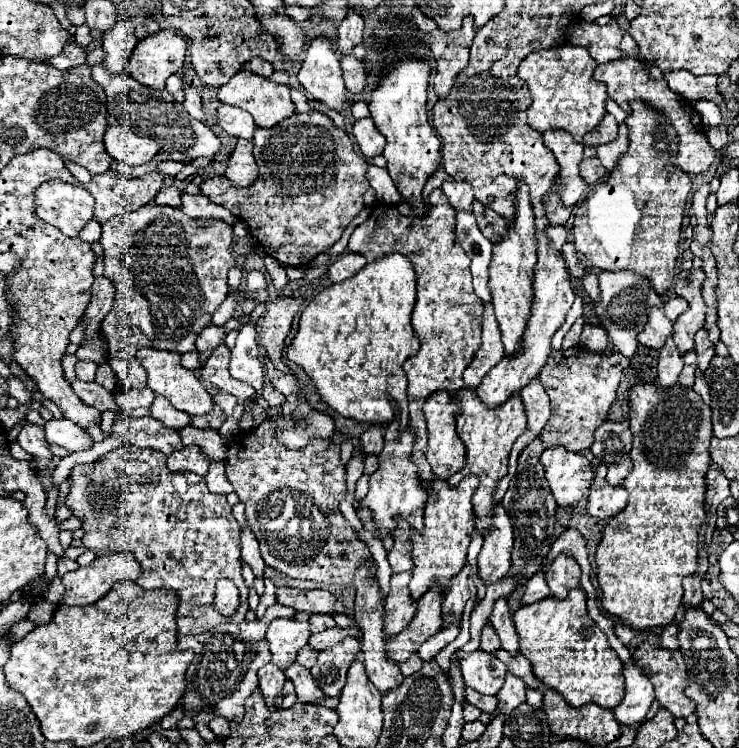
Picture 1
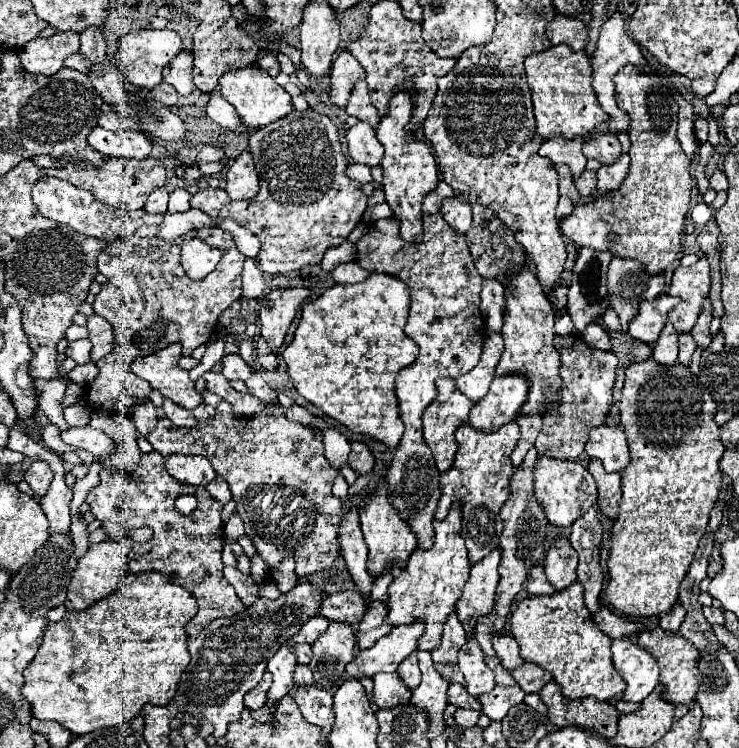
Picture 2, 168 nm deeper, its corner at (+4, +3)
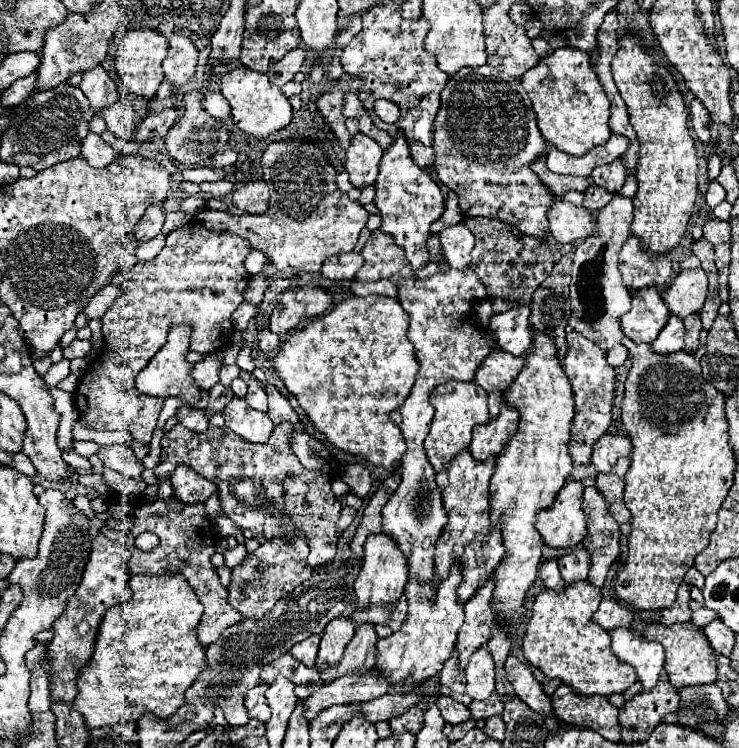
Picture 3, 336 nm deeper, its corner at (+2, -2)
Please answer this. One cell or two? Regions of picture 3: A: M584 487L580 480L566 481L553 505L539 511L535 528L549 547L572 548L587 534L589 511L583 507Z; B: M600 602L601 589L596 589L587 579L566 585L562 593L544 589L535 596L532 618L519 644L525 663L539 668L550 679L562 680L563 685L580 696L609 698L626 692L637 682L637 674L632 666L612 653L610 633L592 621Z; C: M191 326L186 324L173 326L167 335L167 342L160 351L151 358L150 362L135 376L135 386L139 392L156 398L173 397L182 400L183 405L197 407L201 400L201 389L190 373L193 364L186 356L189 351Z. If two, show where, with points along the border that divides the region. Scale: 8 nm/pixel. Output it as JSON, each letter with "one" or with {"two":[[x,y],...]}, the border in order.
{"A":"one","B":"one","C":"one"}

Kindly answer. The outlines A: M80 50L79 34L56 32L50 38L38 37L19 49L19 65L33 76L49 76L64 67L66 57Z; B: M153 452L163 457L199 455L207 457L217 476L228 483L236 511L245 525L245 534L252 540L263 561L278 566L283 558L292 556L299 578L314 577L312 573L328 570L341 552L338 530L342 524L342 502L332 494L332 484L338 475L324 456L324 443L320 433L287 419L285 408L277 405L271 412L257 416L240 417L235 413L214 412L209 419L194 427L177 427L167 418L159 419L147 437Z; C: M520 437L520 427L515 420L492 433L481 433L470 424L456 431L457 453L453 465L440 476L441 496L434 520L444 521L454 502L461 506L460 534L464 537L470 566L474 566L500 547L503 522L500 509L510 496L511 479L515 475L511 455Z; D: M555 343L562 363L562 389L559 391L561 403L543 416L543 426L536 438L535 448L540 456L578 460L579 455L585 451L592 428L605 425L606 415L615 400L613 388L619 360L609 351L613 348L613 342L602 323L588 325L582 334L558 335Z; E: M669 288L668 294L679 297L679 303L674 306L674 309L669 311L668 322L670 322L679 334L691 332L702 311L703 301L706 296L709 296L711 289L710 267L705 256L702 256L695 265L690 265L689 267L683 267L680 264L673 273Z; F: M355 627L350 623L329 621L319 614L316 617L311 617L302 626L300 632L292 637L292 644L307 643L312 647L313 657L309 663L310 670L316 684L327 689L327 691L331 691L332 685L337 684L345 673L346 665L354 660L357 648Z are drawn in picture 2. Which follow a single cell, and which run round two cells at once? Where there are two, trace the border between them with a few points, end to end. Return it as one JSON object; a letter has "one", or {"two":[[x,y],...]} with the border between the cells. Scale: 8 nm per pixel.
{"A":"one","B":"one","C":"one","D":{"two":[[581,334],[583,340],[590,346],[608,350]]},"E":"one","F":{"two":[[330,621],[327,627],[310,645]]}}

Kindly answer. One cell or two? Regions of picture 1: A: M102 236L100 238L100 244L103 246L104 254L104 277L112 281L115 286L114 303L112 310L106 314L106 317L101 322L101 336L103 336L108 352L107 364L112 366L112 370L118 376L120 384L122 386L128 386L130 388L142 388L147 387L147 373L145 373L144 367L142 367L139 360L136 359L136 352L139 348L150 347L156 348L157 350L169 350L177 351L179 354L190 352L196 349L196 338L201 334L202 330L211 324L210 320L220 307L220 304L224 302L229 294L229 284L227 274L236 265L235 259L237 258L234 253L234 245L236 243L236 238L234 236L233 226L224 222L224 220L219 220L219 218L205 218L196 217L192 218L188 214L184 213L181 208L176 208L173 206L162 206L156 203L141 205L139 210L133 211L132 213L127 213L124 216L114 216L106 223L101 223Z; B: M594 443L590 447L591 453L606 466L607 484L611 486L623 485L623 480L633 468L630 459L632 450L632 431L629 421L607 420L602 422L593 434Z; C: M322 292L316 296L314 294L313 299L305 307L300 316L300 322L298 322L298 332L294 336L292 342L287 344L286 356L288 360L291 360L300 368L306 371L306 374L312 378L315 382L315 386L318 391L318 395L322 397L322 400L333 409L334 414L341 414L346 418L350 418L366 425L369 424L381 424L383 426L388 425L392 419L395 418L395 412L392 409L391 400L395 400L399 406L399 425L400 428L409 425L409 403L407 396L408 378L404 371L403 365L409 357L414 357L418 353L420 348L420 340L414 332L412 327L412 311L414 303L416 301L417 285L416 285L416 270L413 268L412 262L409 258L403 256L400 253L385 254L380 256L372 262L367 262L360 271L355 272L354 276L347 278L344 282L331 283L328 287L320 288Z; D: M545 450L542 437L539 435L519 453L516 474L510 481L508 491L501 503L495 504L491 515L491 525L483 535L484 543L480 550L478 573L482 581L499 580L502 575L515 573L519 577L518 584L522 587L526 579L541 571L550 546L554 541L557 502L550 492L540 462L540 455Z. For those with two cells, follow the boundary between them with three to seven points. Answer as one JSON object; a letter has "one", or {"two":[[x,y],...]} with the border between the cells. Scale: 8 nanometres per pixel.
{"A":"one","B":"one","C":"one","D":{"two":[[501,503],[510,520],[513,533],[509,572]]}}

